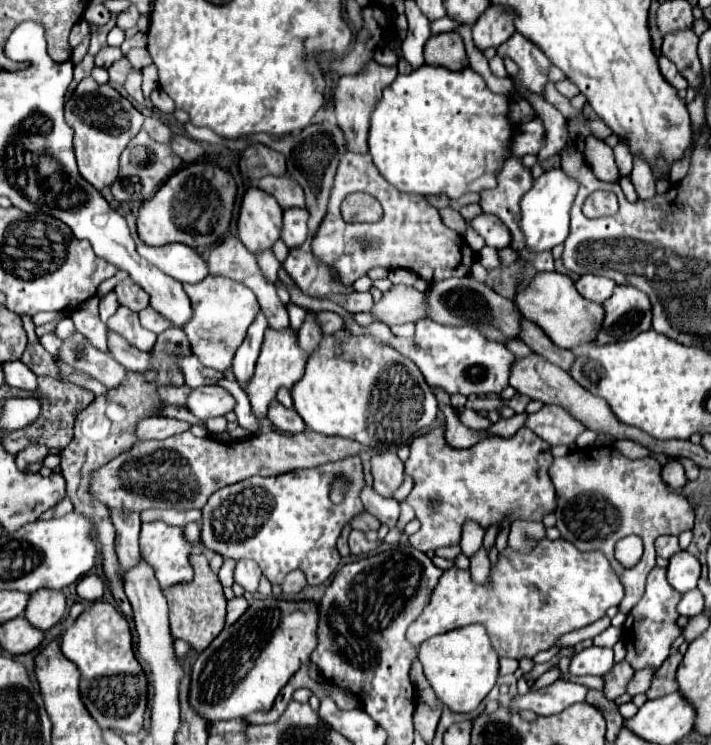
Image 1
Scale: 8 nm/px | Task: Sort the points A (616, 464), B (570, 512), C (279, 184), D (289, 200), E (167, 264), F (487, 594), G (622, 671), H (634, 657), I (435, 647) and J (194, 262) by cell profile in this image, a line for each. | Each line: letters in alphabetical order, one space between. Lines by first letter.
A B
C D
E J
F
G
H
I

